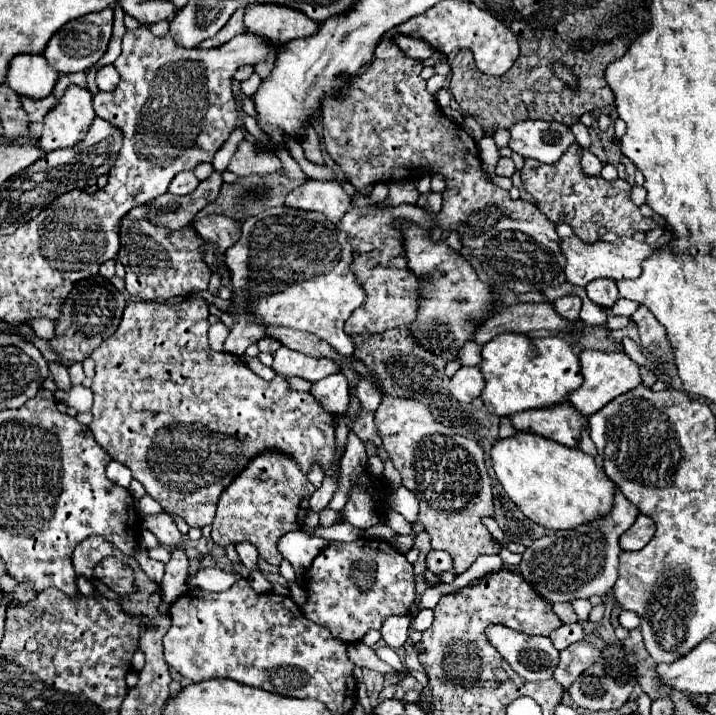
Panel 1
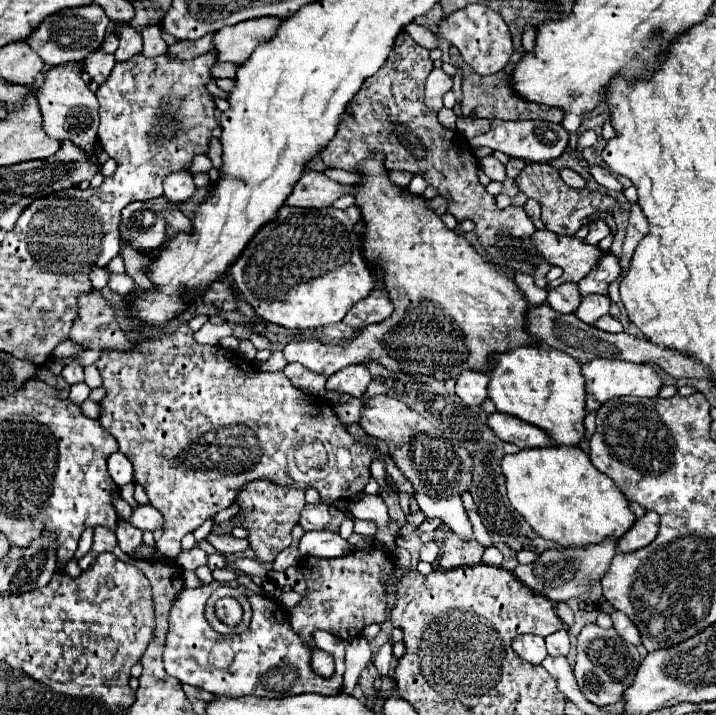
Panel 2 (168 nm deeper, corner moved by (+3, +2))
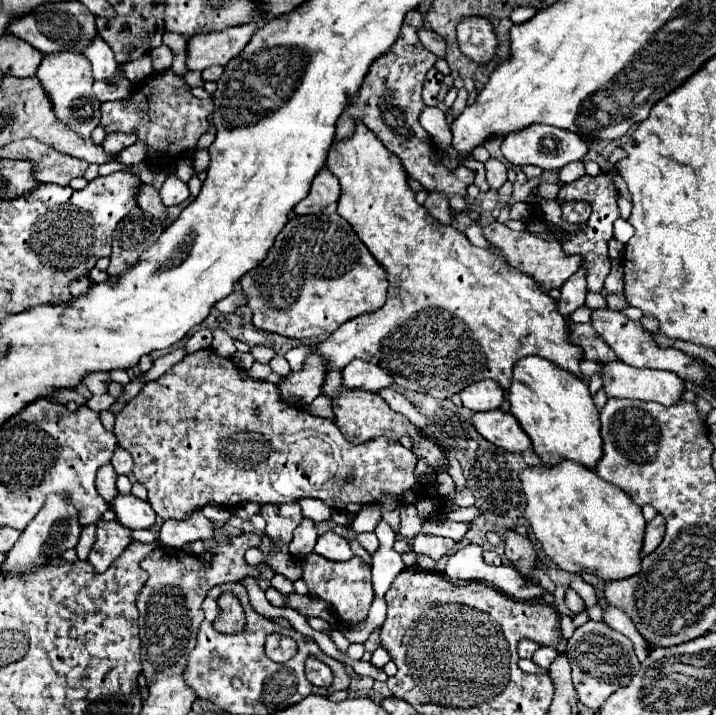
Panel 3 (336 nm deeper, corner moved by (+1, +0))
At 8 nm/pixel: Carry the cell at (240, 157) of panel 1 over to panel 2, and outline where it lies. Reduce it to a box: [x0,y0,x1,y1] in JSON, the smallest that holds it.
[207,138,223,168]

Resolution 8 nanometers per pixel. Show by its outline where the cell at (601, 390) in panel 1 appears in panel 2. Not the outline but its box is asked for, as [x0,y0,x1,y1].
[581,358,663,404]

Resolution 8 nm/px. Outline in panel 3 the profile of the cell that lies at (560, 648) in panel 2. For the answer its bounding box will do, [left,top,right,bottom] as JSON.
[531,646,559,668]

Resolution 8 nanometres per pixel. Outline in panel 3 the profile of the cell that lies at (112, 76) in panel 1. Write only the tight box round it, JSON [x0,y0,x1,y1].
[83,36,117,80]

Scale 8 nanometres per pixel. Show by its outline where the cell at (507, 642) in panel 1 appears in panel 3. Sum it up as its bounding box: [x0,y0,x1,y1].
[517,640,539,658]

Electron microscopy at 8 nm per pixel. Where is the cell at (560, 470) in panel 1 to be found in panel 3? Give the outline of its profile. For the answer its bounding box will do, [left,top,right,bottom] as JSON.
[521,460,647,582]

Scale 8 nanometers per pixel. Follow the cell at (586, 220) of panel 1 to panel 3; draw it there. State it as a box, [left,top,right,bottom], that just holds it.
[561,202,589,224]

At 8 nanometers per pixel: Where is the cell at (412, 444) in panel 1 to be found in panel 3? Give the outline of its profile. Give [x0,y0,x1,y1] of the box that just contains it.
[331,386,447,470]

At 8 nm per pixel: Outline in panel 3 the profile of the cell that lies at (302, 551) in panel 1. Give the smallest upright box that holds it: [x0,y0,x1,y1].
[315,532,353,562]

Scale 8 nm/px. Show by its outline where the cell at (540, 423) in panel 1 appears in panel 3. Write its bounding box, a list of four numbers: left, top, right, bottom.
[471,410,531,452]

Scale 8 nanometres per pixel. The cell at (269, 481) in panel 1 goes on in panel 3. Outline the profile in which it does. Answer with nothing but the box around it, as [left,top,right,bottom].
[261,502,301,546]

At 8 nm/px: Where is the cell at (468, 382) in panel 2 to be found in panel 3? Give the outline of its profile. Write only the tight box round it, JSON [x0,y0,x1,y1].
[461,380,505,412]

